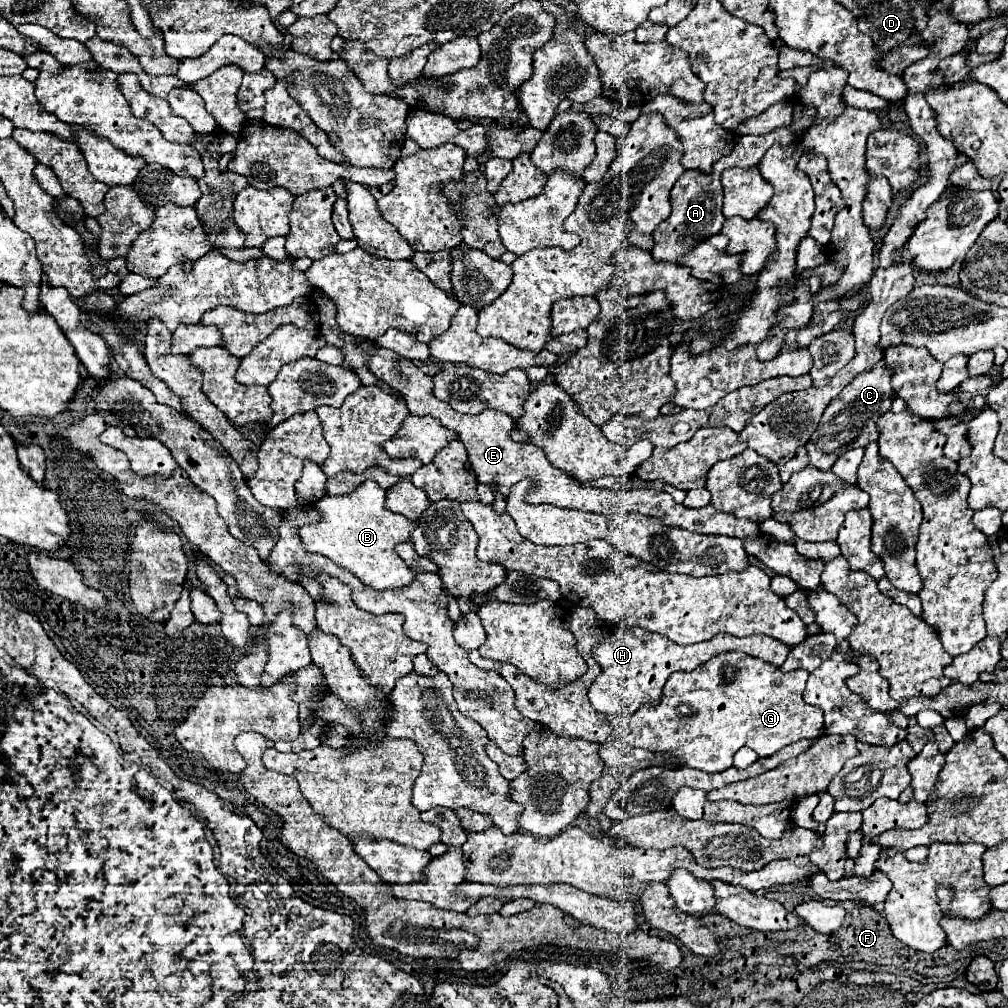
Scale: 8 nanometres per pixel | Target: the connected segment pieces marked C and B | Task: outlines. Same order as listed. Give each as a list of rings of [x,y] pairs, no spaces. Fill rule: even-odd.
[[[882,357],[880,363],[874,365],[870,371],[856,375],[854,381],[846,385],[836,397],[836,401],[832,401],[824,411],[816,433],[806,443],[806,449],[810,453],[810,465],[814,465],[820,471],[830,471],[832,465],[836,463],[836,457],[840,457],[840,453],[856,447],[866,447],[868,443],[878,441],[880,433],[876,421],[880,415],[892,409],[894,397],[896,391],[892,389],[892,369],[886,367],[886,361]]]
[[[364,481],[348,495],[324,497],[312,503],[312,507],[320,511],[322,521],[300,527],[300,537],[308,551],[336,561],[372,589],[396,589],[414,581],[412,569],[404,565],[394,547],[402,541],[410,541],[416,523],[384,509],[384,489],[380,489],[376,481]]]

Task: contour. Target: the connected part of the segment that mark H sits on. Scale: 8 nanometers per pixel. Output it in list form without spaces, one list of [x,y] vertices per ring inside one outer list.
[[[624,627],[624,629],[618,629],[618,633],[610,633],[604,643],[594,647],[594,659],[600,663],[602,675],[596,677],[596,681],[592,683],[588,691],[590,703],[596,711],[606,713],[606,715],[632,715],[644,703],[656,703],[662,699],[662,687],[672,673],[698,669],[708,659],[720,653],[728,653],[728,651],[744,651],[776,667],[780,667],[790,653],[788,645],[784,645],[782,641],[764,637],[764,635],[728,637],[726,633],[720,633],[712,641],[680,647],[658,633],[646,631],[640,627],[632,627],[632,629]]]

